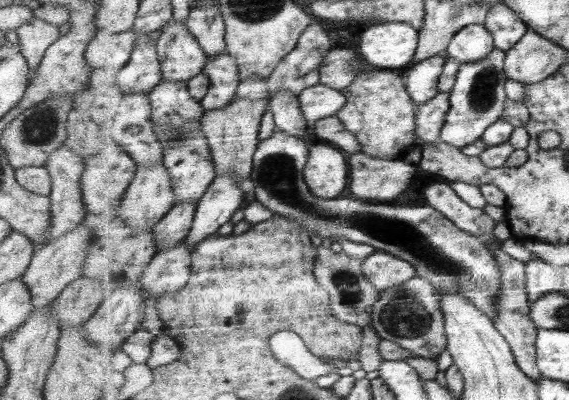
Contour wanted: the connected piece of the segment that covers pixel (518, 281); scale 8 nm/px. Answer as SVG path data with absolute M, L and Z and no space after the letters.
M496 237L485 239L488 247L497 259L500 271L502 272L503 288L499 294L499 316L494 319L497 329L512 344L512 349L516 354L518 364L529 377L539 380L543 377L539 366L539 352L537 348L537 340L539 340L540 327L529 316L533 312L533 302L528 292L528 265L523 260L513 258L508 252L504 251L504 243Z

